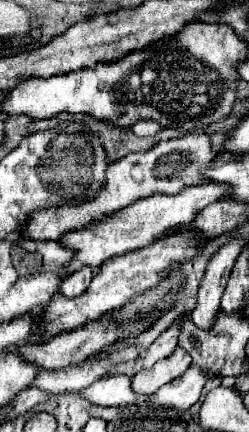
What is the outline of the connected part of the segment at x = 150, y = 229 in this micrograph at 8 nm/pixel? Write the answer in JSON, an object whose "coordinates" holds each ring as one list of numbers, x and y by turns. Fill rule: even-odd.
{"coordinates":[[222,184,192,186,192,188,182,190,180,194,174,194,174,196,154,194,154,196,142,198,142,200,138,200,138,202,126,206,126,208,120,208,112,214,106,214,100,220,94,220,80,230,70,230,70,232,62,234,60,240,58,240,64,248,74,252,74,258,64,268,64,274,70,276,72,272,80,270,82,266,98,268,112,256,120,256,120,254,132,252,136,248,144,248,152,242,164,238,170,230,176,230,176,226,192,222,202,208,206,208,212,202,224,200,226,194,228,194,228,188,224,188]]}

